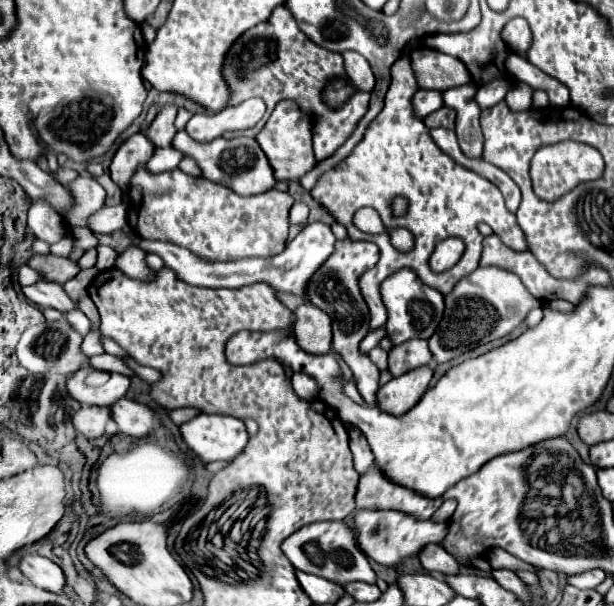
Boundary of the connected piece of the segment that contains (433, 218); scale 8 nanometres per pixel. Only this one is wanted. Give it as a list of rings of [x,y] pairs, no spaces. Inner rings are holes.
[[[397,60],[391,68],[391,82],[385,95],[383,111],[369,125],[361,143],[351,151],[351,157],[347,157],[335,169],[329,169],[329,173],[323,173],[323,177],[319,177],[317,185],[311,189],[311,197],[317,203],[321,203],[335,217],[337,223],[345,225],[347,239],[351,241],[367,239],[367,241],[373,241],[381,249],[381,259],[377,261],[377,265],[359,277],[359,289],[371,313],[371,321],[369,321],[371,329],[379,329],[387,321],[387,313],[379,297],[379,285],[391,273],[403,267],[409,267],[411,271],[419,275],[419,279],[425,285],[439,289],[439,293],[443,295],[453,289],[455,281],[469,275],[479,265],[479,255],[481,255],[483,235],[477,231],[477,223],[487,223],[507,247],[527,249],[523,231],[519,229],[515,215],[507,211],[501,191],[487,179],[481,179],[473,171],[463,169],[459,163],[447,157],[433,143],[429,129],[423,125],[423,121],[413,115],[411,95],[415,93],[415,89],[417,89],[417,82],[411,66],[398,64]],[[373,191],[375,191],[375,201],[363,203],[363,199],[367,197],[371,199]],[[395,195],[409,199],[407,215],[399,219],[395,219],[389,207],[385,205]],[[361,207],[373,207],[379,213],[387,229],[405,227],[407,231],[411,231],[411,235],[415,237],[413,249],[407,253],[397,251],[391,245],[389,241],[391,237],[387,231],[377,233],[377,235],[367,235],[367,233],[357,231],[351,219],[353,219],[353,213]],[[449,237],[463,239],[465,253],[457,261],[457,265],[451,267],[449,271],[433,273],[427,263],[429,255],[439,241],[449,239]]]

